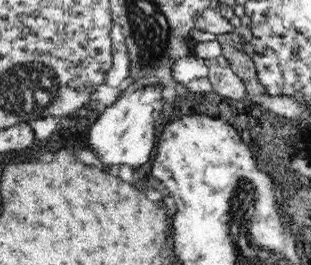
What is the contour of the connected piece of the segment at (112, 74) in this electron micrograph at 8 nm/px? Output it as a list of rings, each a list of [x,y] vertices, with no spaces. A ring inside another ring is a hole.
[[[112,23],[110,31],[112,42],[113,64],[107,71],[105,84],[110,87],[123,86],[129,73],[129,57],[122,28],[117,23]]]

